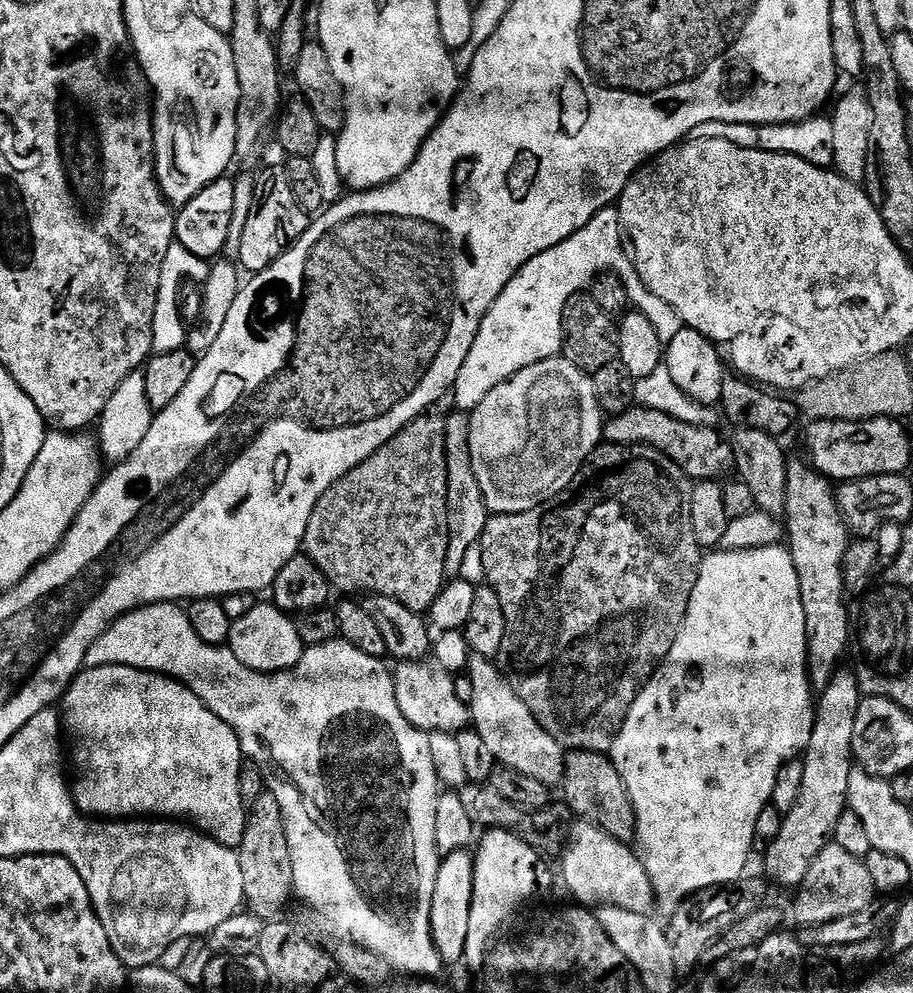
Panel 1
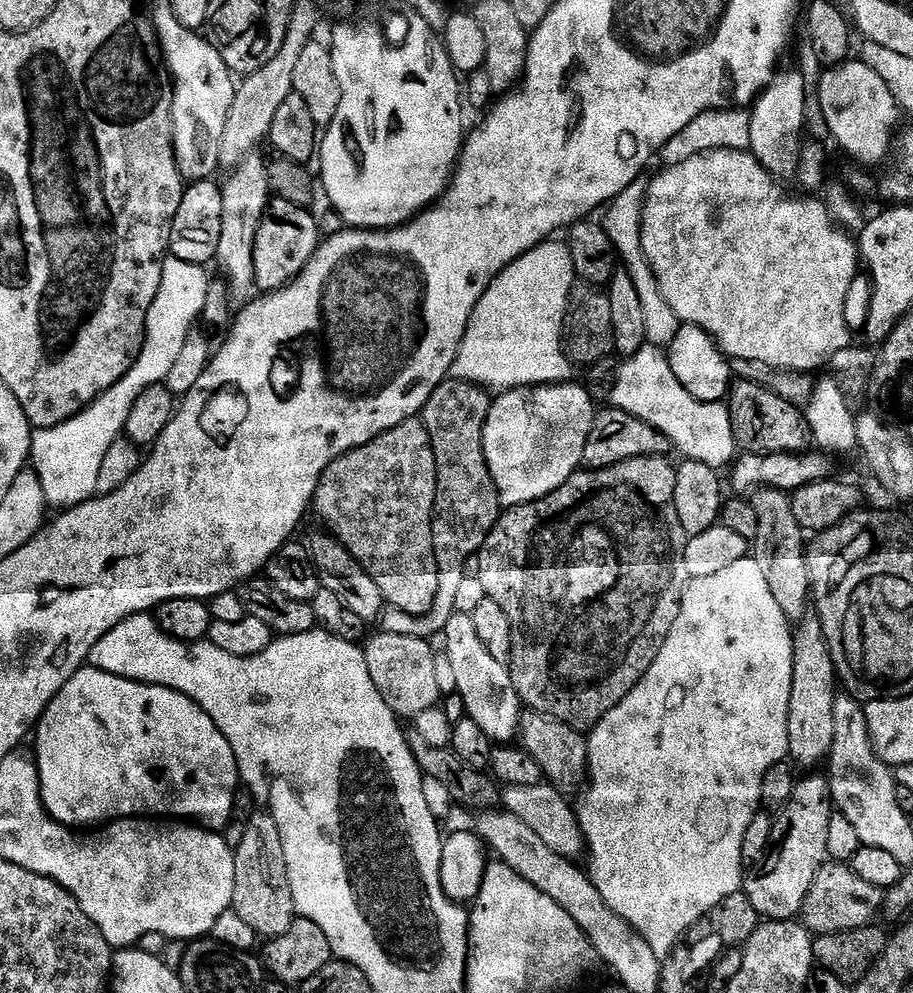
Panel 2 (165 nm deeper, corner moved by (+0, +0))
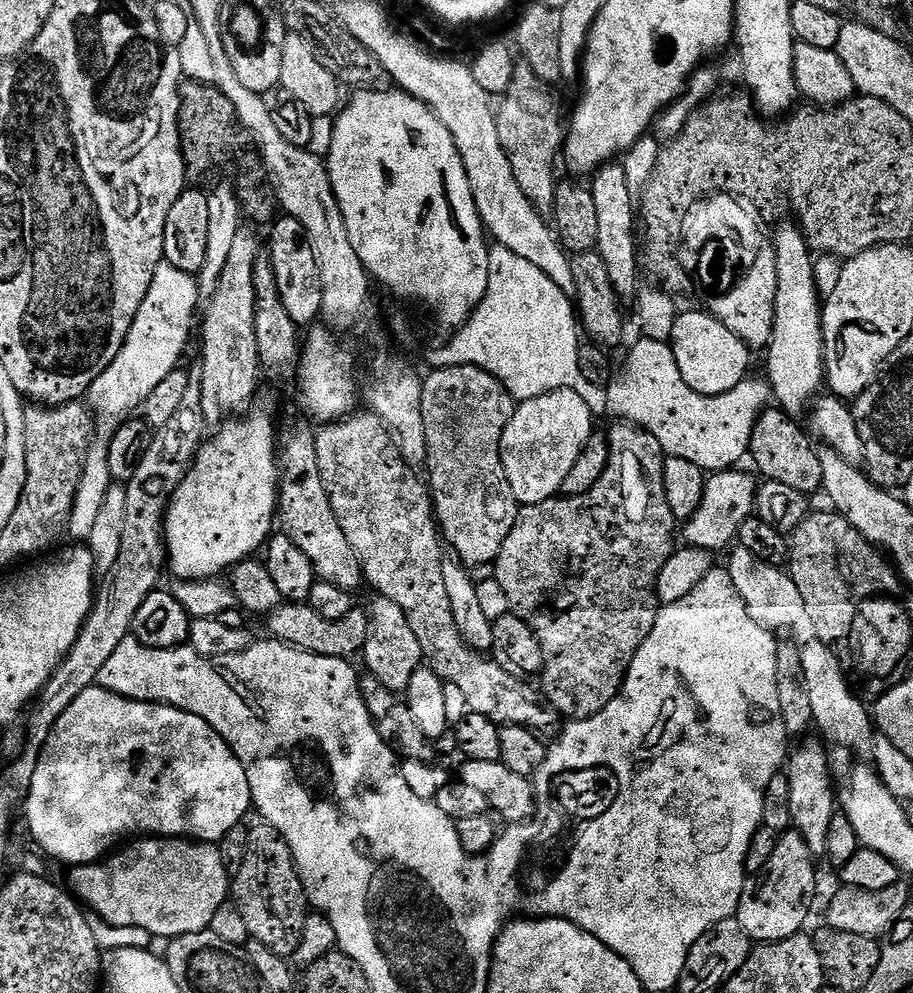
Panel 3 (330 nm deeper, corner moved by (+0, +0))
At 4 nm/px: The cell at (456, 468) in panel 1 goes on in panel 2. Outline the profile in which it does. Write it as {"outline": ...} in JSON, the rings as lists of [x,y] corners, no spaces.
{"outline":[[[447,379],[441,382],[431,398],[426,402],[422,419],[426,430],[432,435],[432,449],[434,462],[438,474],[436,487],[436,515],[432,517],[432,533],[434,534],[434,550],[436,551],[436,565],[438,566],[438,594],[434,598],[434,606],[425,616],[406,614],[405,611],[394,607],[387,607],[381,613],[381,631],[390,634],[402,634],[406,638],[418,638],[431,641],[432,636],[439,637],[446,630],[446,622],[456,613],[458,593],[464,579],[470,575],[468,563],[473,563],[474,557],[486,542],[490,530],[500,520],[502,505],[500,495],[496,489],[494,478],[490,474],[490,466],[486,462],[484,453],[484,431],[486,418],[490,414],[493,397],[479,384],[472,384],[469,380]]]}

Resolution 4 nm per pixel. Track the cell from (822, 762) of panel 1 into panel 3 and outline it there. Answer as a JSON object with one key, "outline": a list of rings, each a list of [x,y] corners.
{"outline":[[[789,830],[777,839],[774,846],[774,854],[770,854],[770,862],[759,873],[758,880],[760,885],[757,886],[756,892],[752,886],[745,887],[740,904],[736,908],[734,919],[740,923],[742,930],[746,930],[746,934],[753,942],[762,944],[773,944],[779,940],[785,940],[791,936],[797,935],[801,931],[800,928],[804,924],[804,919],[808,916],[808,899],[816,892],[816,864],[810,846],[806,846],[806,842],[795,830]]]}

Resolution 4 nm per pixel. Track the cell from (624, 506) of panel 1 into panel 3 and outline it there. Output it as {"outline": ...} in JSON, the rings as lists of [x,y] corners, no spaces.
{"outline":[[[627,422],[614,424],[616,425],[610,430],[607,429],[606,432],[608,465],[604,467],[604,473],[598,478],[598,482],[594,482],[591,490],[577,496],[557,495],[546,502],[523,505],[517,511],[514,526],[510,530],[510,534],[506,534],[506,542],[502,542],[502,550],[494,561],[494,569],[496,568],[494,578],[498,582],[498,586],[502,586],[502,591],[506,593],[511,615],[522,618],[522,622],[526,622],[526,626],[530,626],[530,630],[534,630],[534,634],[542,646],[544,669],[541,670],[538,677],[539,691],[549,704],[555,706],[561,717],[568,716],[564,718],[572,720],[584,720],[587,716],[598,714],[620,692],[620,688],[624,684],[624,675],[627,674],[628,668],[632,664],[634,654],[638,654],[642,642],[646,642],[650,630],[654,630],[658,611],[656,578],[662,570],[662,566],[666,566],[666,562],[671,558],[678,544],[678,521],[676,515],[670,510],[670,502],[666,502],[666,490],[662,482],[665,453],[658,438],[654,434],[648,433],[646,429],[636,427],[635,424]]]}

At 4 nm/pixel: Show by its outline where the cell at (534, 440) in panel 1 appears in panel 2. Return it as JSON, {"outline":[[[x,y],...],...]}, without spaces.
{"outline":[[[576,382],[511,388],[493,399],[490,414],[486,418],[484,453],[500,495],[501,505],[505,509],[516,508],[520,504],[529,504],[543,496],[549,496],[551,492],[558,490],[558,486],[576,475],[584,463],[586,440],[590,438],[597,411],[591,391],[587,387],[579,388]]]}

